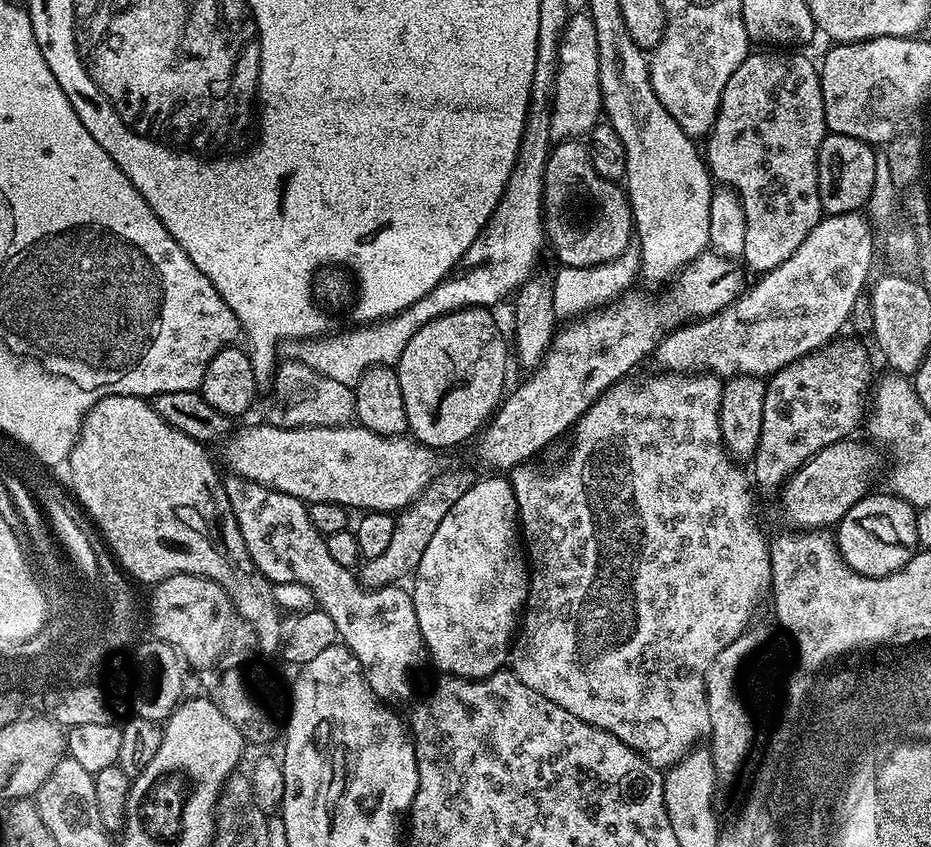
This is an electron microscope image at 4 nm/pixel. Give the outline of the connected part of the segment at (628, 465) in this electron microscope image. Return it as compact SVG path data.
M711 374L660 375L636 381L625 378L611 384L576 421L576 441L572 444L572 453L568 461L561 468L554 469L549 476L540 476L539 470L531 468L532 464L528 462L511 469L510 479L520 515L522 544L530 565L530 583L528 603L510 652L510 668L523 684L530 686L530 690L542 694L542 698L562 706L562 710L570 710L570 714L582 718L587 724L614 734L639 756L646 757L655 768L667 770L705 739L700 733L702 728L696 730L696 724L711 722L707 707L680 708L684 700L692 696L692 688L684 684L683 676L703 673L712 662L727 653L724 651L736 639L737 643L749 631L748 623L760 599L764 595L767 597L772 587L772 563L768 553L769 541L764 541L764 534L756 521L753 481L745 469L744 473L742 469L735 468L740 466L734 463L722 442L722 430L718 426L721 377Z

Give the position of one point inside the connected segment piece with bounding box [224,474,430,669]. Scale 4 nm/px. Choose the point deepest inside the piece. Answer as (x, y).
(380, 626)

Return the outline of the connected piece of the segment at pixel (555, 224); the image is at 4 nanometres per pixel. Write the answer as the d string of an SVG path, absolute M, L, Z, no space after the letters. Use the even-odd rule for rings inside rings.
M579 139L561 140L548 154L545 163L543 227L547 243L552 243L553 254L566 268L596 268L600 264L610 264L633 243L632 207L628 205L625 189L617 181L607 180L598 174L588 153L587 143Z

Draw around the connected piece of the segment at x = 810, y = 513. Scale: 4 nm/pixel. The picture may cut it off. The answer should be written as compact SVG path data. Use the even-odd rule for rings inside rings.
M845 438L818 450L818 454L811 456L796 473L779 489L780 508L789 520L791 527L796 530L820 530L825 526L839 525L840 519L847 514L853 506L869 495L868 483L880 464L880 456L871 448L873 445L859 444L856 438Z

